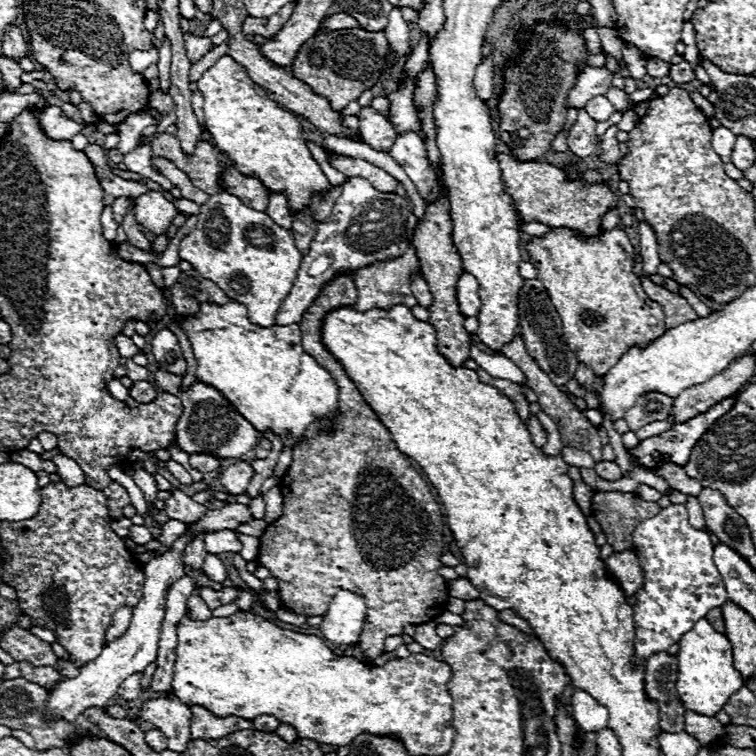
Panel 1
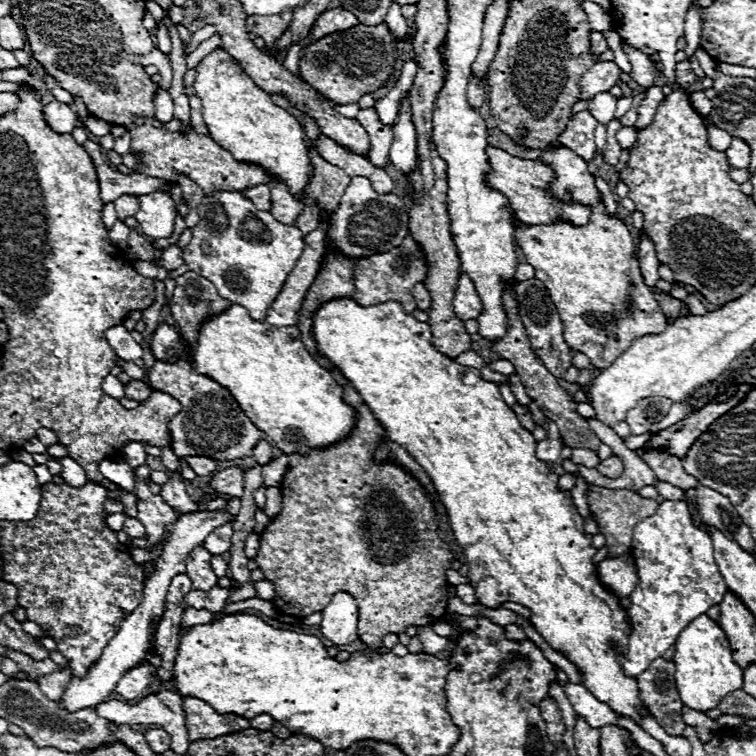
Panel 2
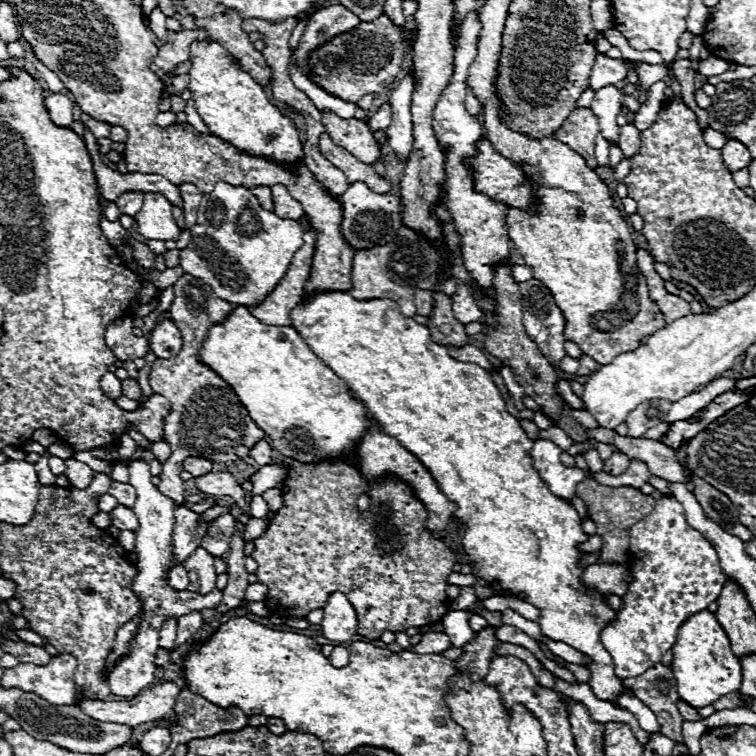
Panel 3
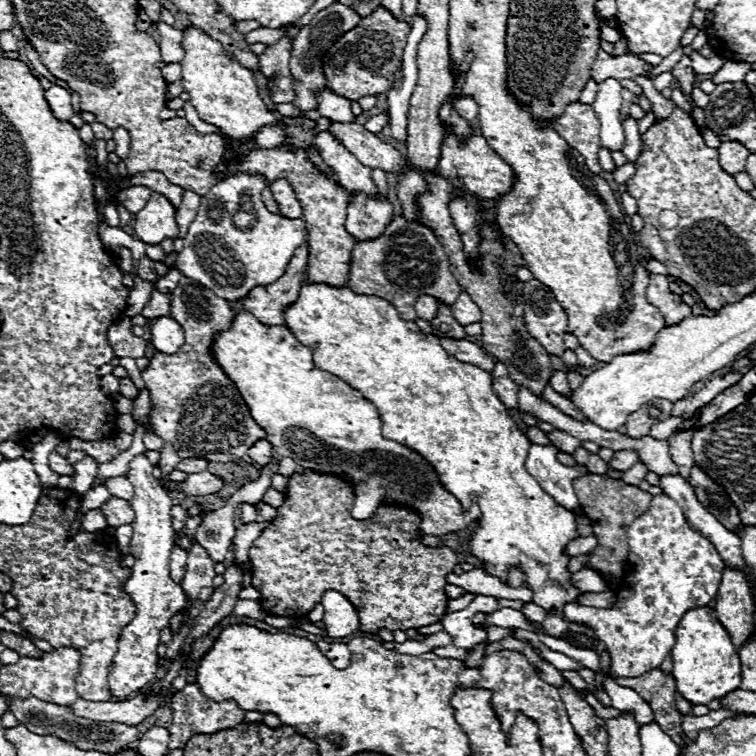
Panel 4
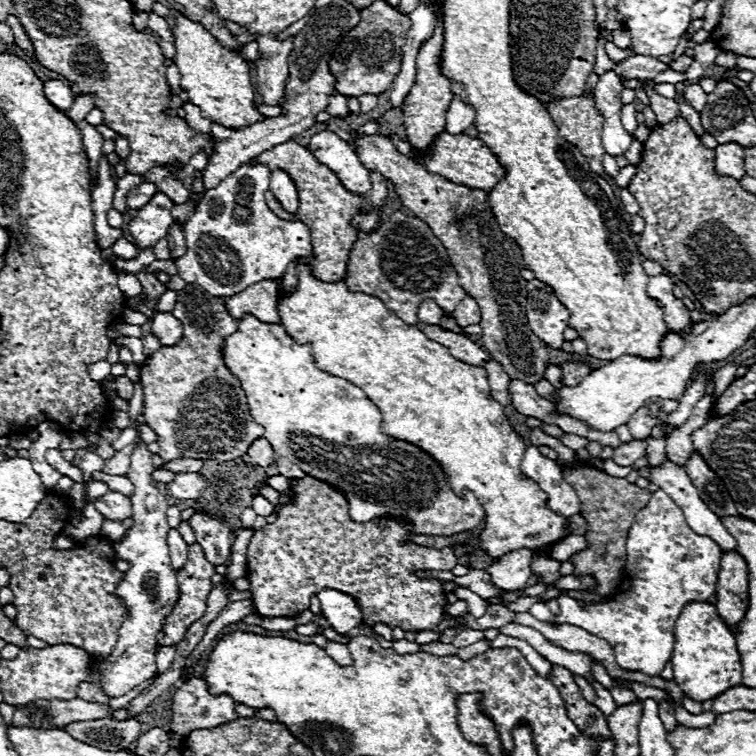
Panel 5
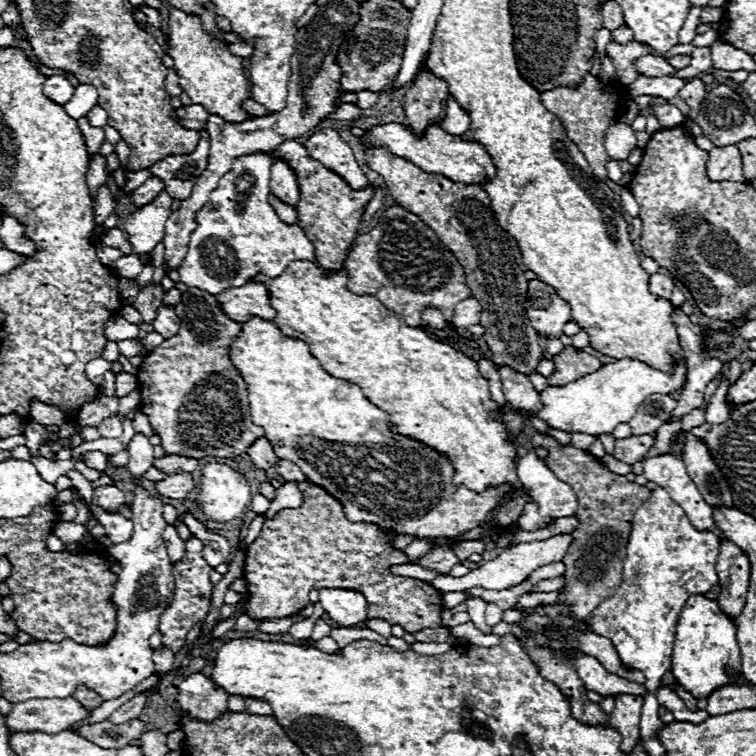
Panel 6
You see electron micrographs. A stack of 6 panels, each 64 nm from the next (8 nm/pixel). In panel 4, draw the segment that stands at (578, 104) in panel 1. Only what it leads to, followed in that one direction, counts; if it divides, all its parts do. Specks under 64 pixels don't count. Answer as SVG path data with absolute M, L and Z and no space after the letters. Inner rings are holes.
M602 48L596 54L596 60L592 64L592 78L600 84L606 78L636 78L636 76L646 76L654 66L640 60L633 55L624 54L614 58L606 54Z

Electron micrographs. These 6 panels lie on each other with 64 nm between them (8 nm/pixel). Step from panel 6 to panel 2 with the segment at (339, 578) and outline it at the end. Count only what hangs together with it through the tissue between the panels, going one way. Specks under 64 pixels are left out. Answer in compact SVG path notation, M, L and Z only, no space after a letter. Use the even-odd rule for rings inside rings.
M326 250L326 256L320 264L318 276L314 280L314 286L310 286L304 306L300 310L298 318L298 330L302 334L302 340L306 348L312 352L312 356L318 358L322 366L326 366L338 384L344 386L344 398L356 408L356 428L352 430L352 436L346 440L326 448L326 450L312 450L310 456L292 454L288 472L284 474L284 480L280 482L282 490L282 512L270 520L270 524L260 534L260 548L256 552L256 564L264 572L264 580L274 584L274 598L272 604L278 614L298 616L304 618L312 612L322 612L330 598L336 592L348 592L354 596L360 614L358 614L358 636L368 648L382 646L382 638L386 634L400 634L406 632L408 626L426 626L438 622L448 608L448 580L446 570L452 566L452 552L448 546L438 538L438 518L434 504L426 496L424 488L402 468L396 464L374 464L372 454L382 438L386 438L386 432L382 430L380 422L372 416L368 406L362 402L358 392L342 378L340 372L332 368L332 364L322 358L316 352L314 338L310 332L310 316L312 312L326 300L332 298L352 298L354 296L354 262L352 258L344 256L336 250Z

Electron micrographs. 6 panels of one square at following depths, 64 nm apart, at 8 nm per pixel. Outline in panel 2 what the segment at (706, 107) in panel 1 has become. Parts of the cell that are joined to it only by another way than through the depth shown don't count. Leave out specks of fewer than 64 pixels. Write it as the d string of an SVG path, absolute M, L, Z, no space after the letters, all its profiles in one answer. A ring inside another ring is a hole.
M694 92L694 94L692 94L692 102L694 102L694 108L696 108L700 114L710 114L710 110L712 110L712 100L706 98L704 92Z

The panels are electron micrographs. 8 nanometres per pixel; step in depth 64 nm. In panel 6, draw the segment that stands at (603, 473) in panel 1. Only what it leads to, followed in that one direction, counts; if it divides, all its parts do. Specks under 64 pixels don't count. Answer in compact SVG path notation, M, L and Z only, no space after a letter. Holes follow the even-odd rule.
M632 434L628 438L618 438L612 456L626 462L626 464L634 464L648 454L652 444L654 444L652 436L634 436Z

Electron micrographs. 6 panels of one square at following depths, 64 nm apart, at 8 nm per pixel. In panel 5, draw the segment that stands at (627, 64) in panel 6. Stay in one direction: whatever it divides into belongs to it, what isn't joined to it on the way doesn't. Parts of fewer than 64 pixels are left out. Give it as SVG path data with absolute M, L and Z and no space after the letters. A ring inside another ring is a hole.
M606 42L606 54L610 56L610 60L622 62L622 60L626 60L628 56L634 56L636 52L634 52L634 48L632 48L632 46L630 46L630 48L618 48L616 44L612 44L612 42Z

